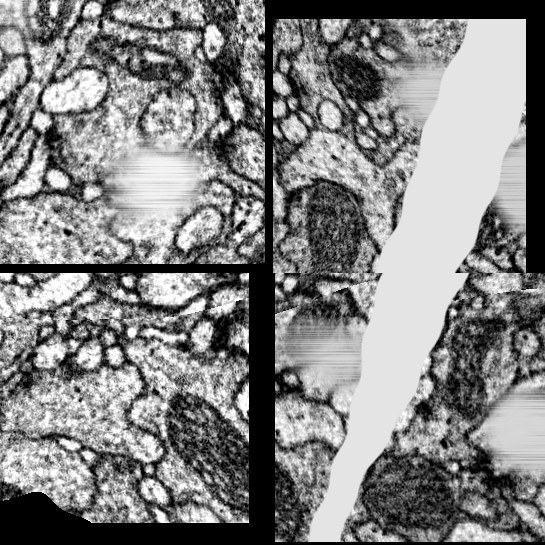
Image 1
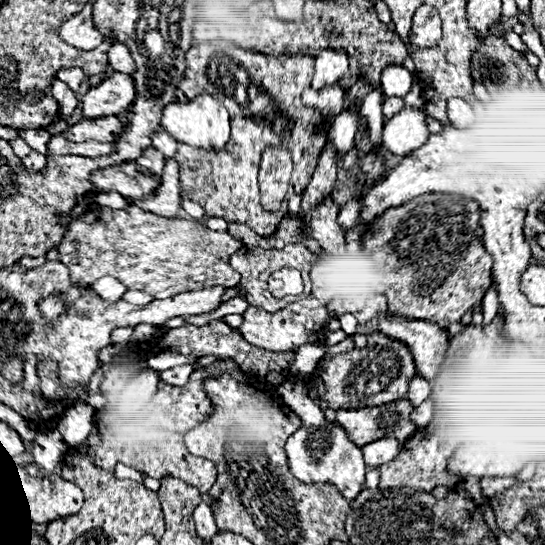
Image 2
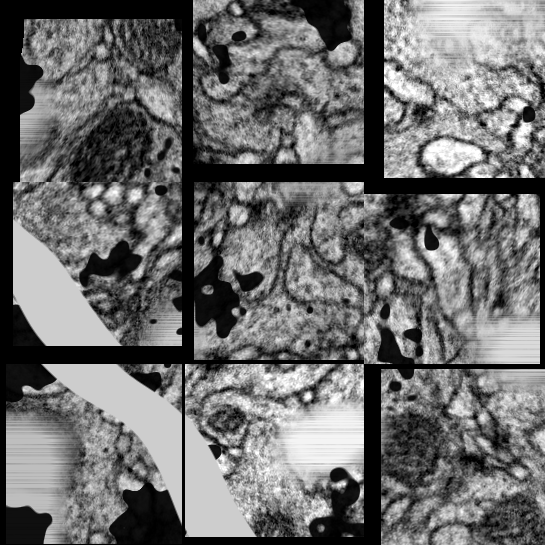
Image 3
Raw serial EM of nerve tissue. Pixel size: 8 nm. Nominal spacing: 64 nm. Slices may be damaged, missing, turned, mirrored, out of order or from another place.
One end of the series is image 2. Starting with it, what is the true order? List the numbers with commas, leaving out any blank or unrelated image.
2, 1, 3

